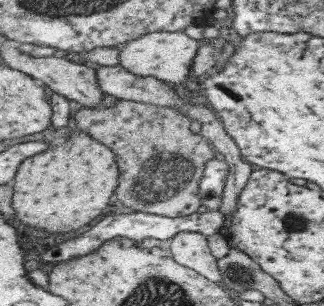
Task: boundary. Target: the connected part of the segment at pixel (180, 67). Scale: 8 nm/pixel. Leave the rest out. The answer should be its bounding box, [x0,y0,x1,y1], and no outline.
[120,31,200,84]

